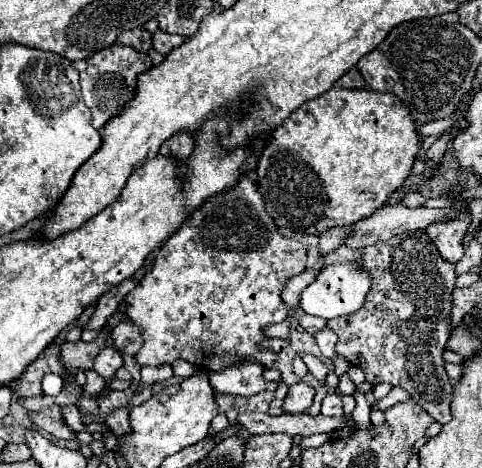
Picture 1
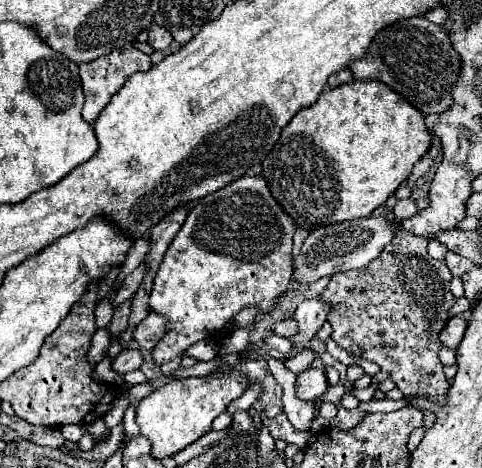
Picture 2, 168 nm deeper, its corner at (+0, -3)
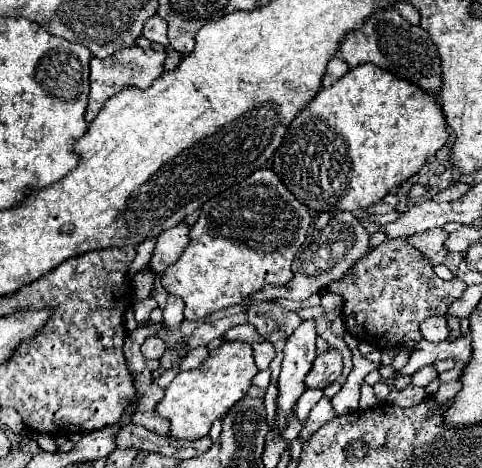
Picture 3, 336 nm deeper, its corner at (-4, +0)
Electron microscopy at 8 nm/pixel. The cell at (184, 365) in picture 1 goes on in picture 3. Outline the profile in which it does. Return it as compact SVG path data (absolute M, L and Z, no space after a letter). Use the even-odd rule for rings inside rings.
M196 347L196 349L192 349L192 351L184 357L184 361L180 363L180 369L182 369L182 371L194 369L194 367L198 367L206 357L208 357L208 349L206 349L206 347Z

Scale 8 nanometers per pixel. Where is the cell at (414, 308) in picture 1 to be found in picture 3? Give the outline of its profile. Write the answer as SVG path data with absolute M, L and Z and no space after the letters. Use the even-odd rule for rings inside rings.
M396 239L396 241L384 241L380 243L370 255L366 255L362 261L356 263L356 275L352 279L340 279L330 285L332 293L340 293L344 297L344 323L346 331L354 335L358 341L368 341L376 349L390 349L390 347L402 347L406 341L422 341L420 335L420 323L426 317L432 315L444 315L448 305L456 301L464 293L466 285L460 279L444 281L436 277L432 271L430 261L414 247L408 245L406 239Z

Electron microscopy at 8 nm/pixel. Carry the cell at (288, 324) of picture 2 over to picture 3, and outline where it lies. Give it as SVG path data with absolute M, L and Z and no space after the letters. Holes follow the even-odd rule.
M266 301L248 307L246 323L254 325L264 341L276 343L278 339L290 337L294 329L302 323L302 319L294 311L282 311L278 303Z

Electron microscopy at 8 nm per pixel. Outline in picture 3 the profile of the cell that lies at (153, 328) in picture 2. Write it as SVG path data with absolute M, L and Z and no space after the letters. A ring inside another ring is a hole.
M168 295L168 303L164 309L164 327L170 331L176 331L184 319L182 311L184 311L184 301L180 301L180 297Z

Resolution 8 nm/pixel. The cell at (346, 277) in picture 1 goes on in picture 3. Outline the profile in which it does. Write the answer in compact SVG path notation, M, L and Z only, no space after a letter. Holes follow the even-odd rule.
M312 319L302 321L302 325L288 337L284 347L282 371L278 377L278 399L276 399L276 419L272 431L282 435L288 427L288 419L294 415L294 405L300 393L306 391L304 377L308 375L316 359L316 323Z

